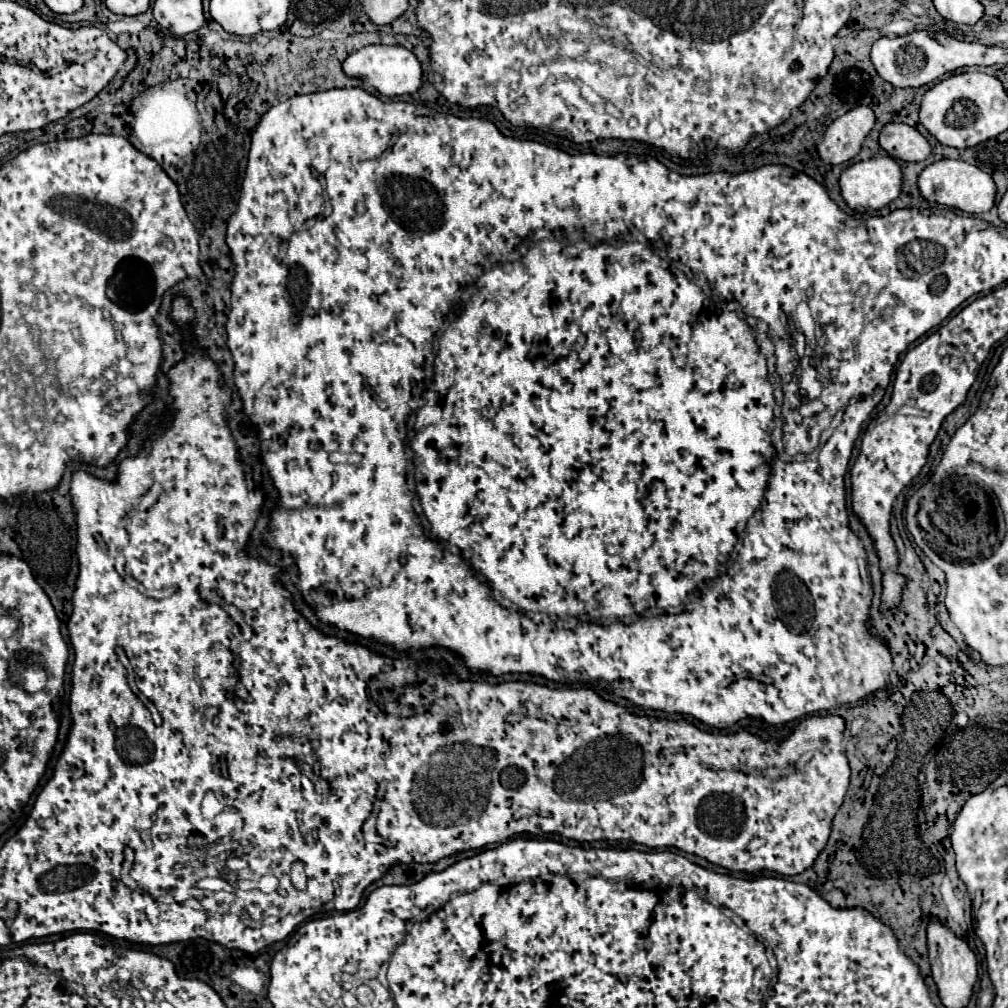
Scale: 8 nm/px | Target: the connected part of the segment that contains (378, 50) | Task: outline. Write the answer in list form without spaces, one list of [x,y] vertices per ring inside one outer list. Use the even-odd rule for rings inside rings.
[[[365,45],[359,51],[353,51],[343,61],[343,71],[349,77],[357,77],[361,81],[367,79],[367,85],[377,89],[385,97],[397,97],[405,93],[415,93],[421,87],[421,63],[413,55],[413,51],[401,45]]]

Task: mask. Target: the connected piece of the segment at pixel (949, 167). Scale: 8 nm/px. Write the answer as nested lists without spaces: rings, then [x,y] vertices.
[[[941,159],[941,161],[927,165],[919,173],[917,187],[921,191],[921,197],[925,197],[927,201],[935,201],[945,207],[953,207],[953,209],[959,209],[959,211],[965,211],[971,215],[985,213],[995,203],[995,183],[993,183],[991,175],[987,175],[979,167],[973,167],[973,165],[969,165],[965,161],[957,161],[957,159]]]

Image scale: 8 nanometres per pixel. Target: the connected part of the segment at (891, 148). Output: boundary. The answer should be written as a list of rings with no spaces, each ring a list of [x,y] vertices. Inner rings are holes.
[[[887,123],[879,133],[879,145],[901,161],[925,161],[931,153],[925,137],[905,123]]]

